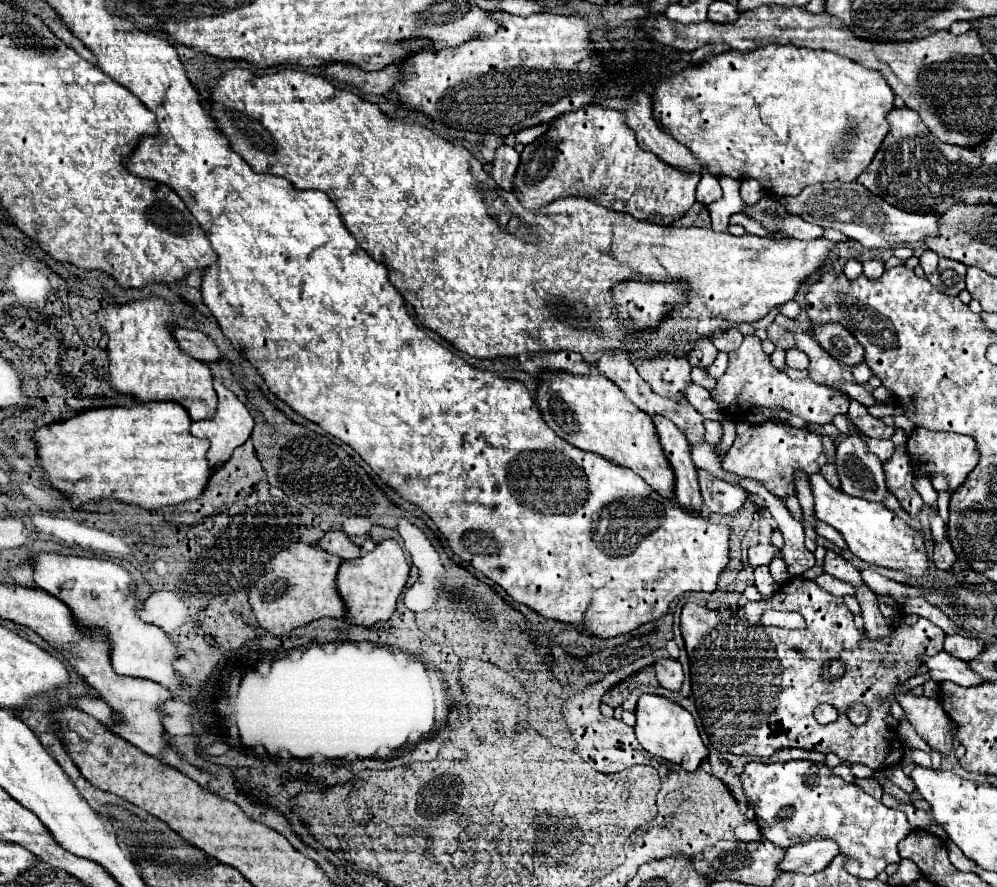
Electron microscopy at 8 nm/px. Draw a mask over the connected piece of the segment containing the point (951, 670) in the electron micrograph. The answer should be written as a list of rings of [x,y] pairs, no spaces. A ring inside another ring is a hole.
[[[939,651],[933,657],[921,657],[921,663],[927,665],[929,675],[933,681],[941,683],[941,681],[953,681],[957,685],[977,685],[981,683],[981,679],[969,669],[969,665],[957,657],[951,657],[945,651]]]

